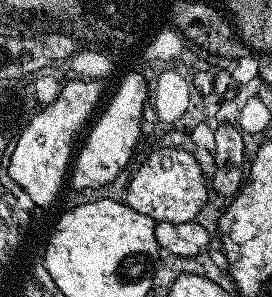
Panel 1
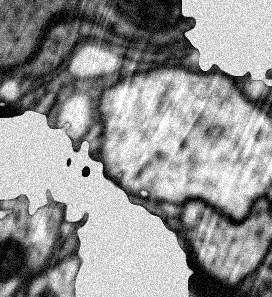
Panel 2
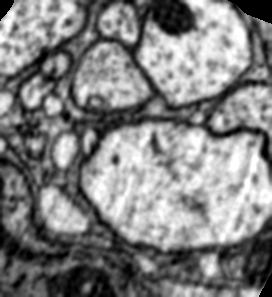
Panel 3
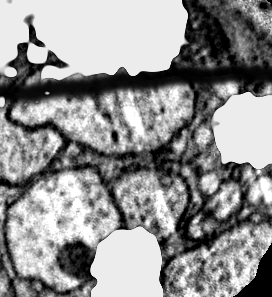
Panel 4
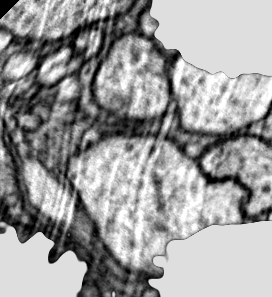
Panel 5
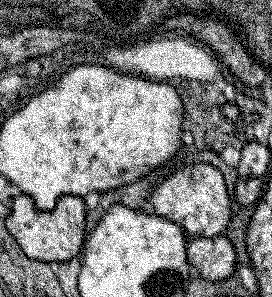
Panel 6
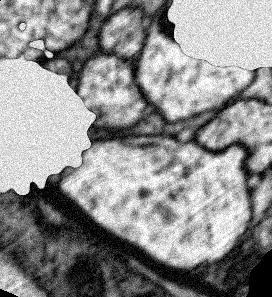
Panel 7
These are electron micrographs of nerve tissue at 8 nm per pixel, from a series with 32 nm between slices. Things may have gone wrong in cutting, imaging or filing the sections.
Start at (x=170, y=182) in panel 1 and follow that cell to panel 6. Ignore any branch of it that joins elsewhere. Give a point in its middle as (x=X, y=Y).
(x=203, y=207)

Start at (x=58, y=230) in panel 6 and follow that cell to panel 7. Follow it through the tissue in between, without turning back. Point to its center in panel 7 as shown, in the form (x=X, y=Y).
(x=265, y=129)

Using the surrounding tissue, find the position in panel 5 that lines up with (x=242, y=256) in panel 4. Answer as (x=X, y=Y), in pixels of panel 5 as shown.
(x=58, y=12)

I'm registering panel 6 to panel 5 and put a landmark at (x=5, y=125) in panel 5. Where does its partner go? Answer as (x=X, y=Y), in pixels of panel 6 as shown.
(x=243, y=93)

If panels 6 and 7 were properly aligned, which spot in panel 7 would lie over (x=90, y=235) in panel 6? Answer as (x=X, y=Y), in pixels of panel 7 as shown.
(x=212, y=110)

